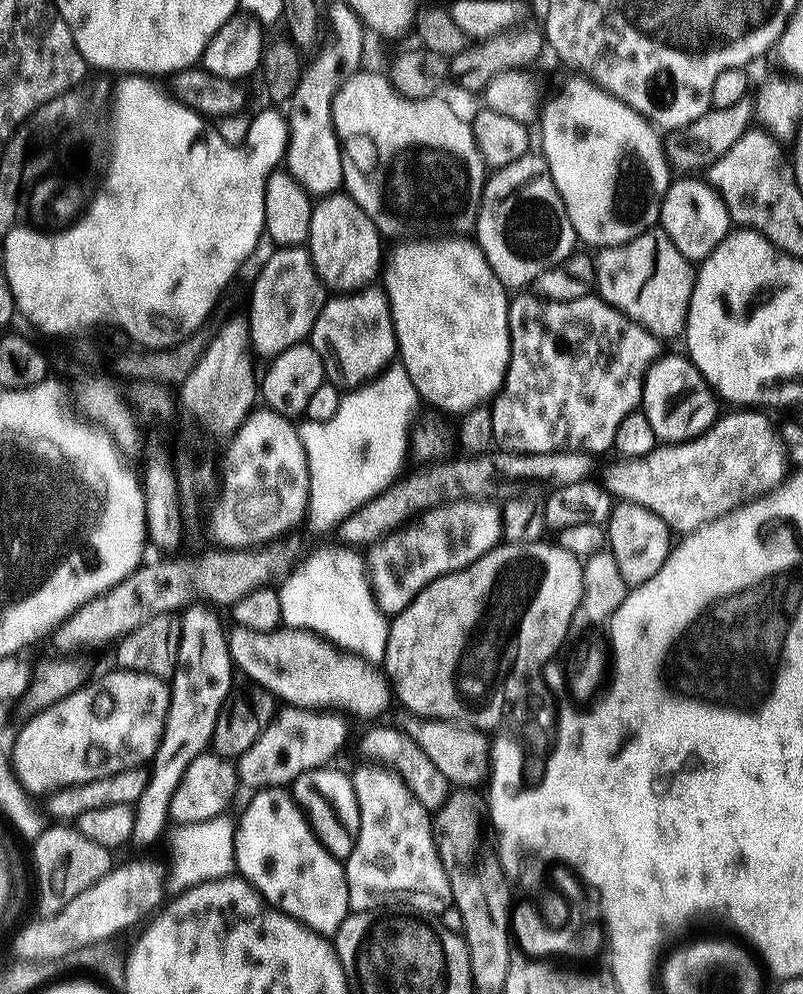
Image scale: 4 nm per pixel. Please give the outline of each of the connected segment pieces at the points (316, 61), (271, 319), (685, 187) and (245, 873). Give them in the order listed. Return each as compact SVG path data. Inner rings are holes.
M346 2L332 4L328 8L328 24L333 36L328 45L321 50L320 56L307 61L301 71L297 88L287 105L288 150L286 153L286 171L306 189L313 198L323 198L341 191L344 182L342 170L343 151L340 139L336 137L336 128L332 125L332 98L342 83L340 67L344 60L360 60L364 56L364 36L366 29L350 10Z
M277 247L272 251L276 252L269 254L252 284L252 305L246 309L252 352L263 358L277 356L290 346L305 343L326 299L326 289L314 270L307 247Z
M676 178L664 192L660 202L659 227L678 246L678 250L693 262L702 262L728 235L730 221L728 207L720 193L704 178ZM700 179L700 180L696 180Z
M260 790L245 806L236 830L236 868L239 875L253 884L273 908L280 909L287 916L293 916L299 924L305 924L321 936L332 938L350 915L348 879L344 877L344 864L333 858L318 842L295 799L286 793L284 790Z

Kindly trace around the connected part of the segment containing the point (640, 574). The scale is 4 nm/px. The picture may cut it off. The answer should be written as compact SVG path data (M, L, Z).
M620 502L613 507L612 515L606 521L606 544L612 553L614 562L618 562L618 571L628 585L635 586L654 578L666 562L674 547L673 533L668 523L658 514L646 510L637 504Z

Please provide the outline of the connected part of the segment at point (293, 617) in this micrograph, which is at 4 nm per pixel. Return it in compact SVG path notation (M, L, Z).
M348 546L337 547L314 549L285 584L279 585L281 621L289 629L315 632L342 650L379 663L388 645L389 621L372 598L361 553Z

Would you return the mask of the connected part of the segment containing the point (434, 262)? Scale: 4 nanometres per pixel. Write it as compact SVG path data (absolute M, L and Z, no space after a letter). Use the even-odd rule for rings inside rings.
M452 236L446 237L445 240L404 240L389 256L387 253L386 263L382 268L382 280L384 276L382 287L388 294L388 305L392 307L392 325L396 331L399 363L403 364L404 369L408 371L417 393L423 399L425 396L434 407L441 408L444 412L456 412L455 414L463 414L471 408L481 407L495 397L503 385L504 374L508 369L508 359L512 353L512 343L508 337L509 293L503 282L490 270L479 244L471 239L468 240L455 240Z

